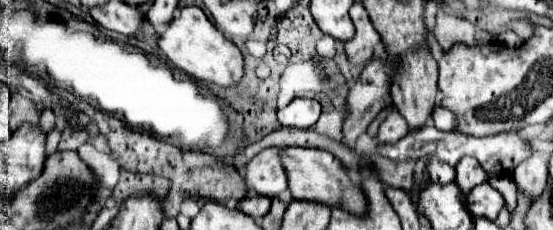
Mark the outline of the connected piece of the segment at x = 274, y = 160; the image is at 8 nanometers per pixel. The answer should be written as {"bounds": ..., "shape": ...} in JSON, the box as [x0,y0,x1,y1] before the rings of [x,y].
{"bounds":[245,147,287,197],"shape":[[[267,147],[247,163],[245,181],[249,193],[275,197],[287,189],[287,173],[281,163],[281,149],[285,147]]]}

